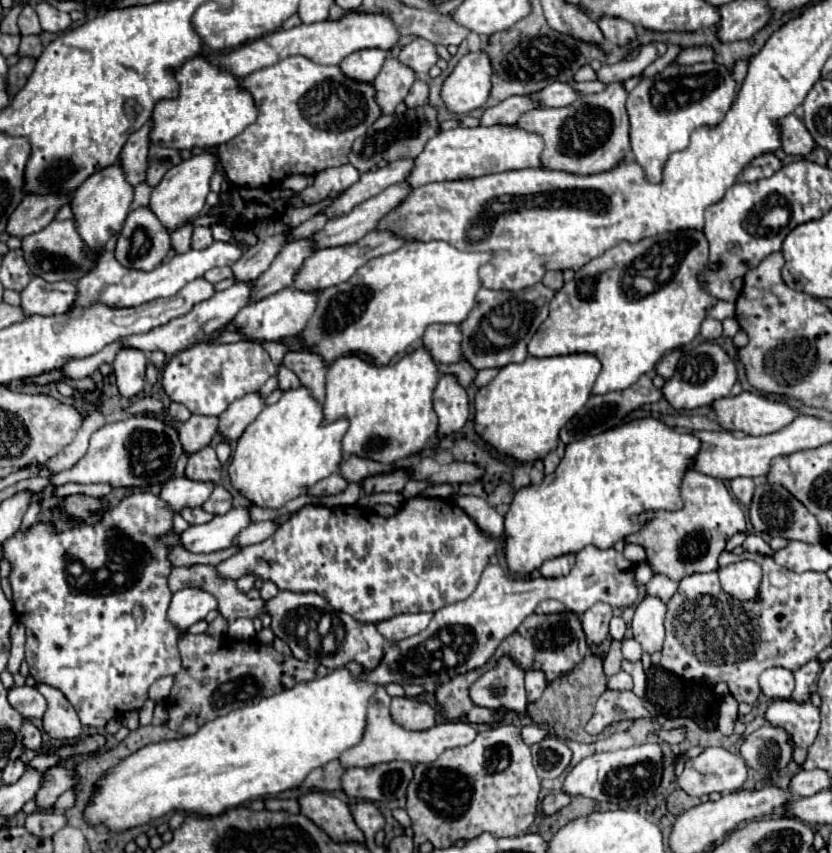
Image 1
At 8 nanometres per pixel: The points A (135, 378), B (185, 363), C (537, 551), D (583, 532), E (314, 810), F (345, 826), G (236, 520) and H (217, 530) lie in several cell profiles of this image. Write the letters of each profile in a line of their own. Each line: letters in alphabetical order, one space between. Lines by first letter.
A
B
C D
E F
G H

